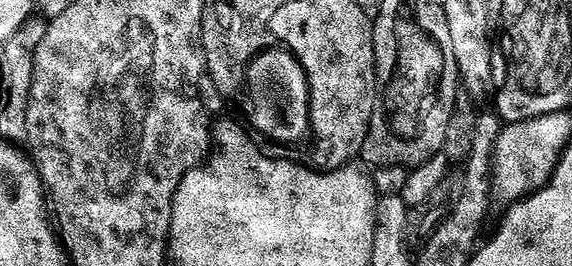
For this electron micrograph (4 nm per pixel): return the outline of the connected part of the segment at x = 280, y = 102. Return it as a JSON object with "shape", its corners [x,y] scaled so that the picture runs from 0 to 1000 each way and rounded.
{"shape":[[[497,177],[463,180],[448,199],[427,267],[446,477],[486,538],[510,538],[540,496],[540,335],[537,297],[507,192]]]}

